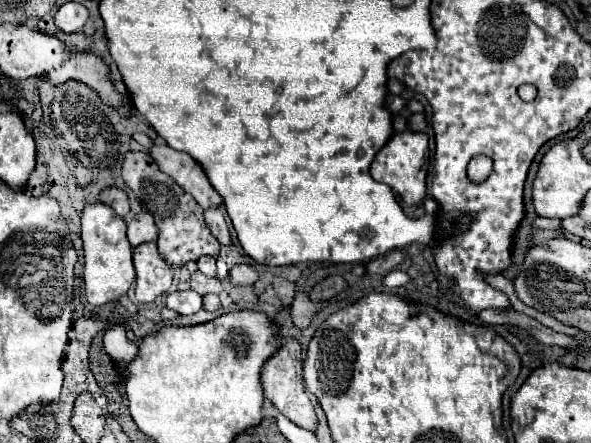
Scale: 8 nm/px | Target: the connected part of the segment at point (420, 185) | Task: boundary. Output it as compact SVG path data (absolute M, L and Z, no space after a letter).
M399 132L399 134L393 134L389 138L389 142L377 152L373 164L371 164L371 176L377 180L377 182L383 182L387 186L391 186L399 198L409 204L409 206L415 206L419 204L423 198L425 198L425 156L427 156L427 150L429 150L429 138L427 134L421 134L421 132Z

